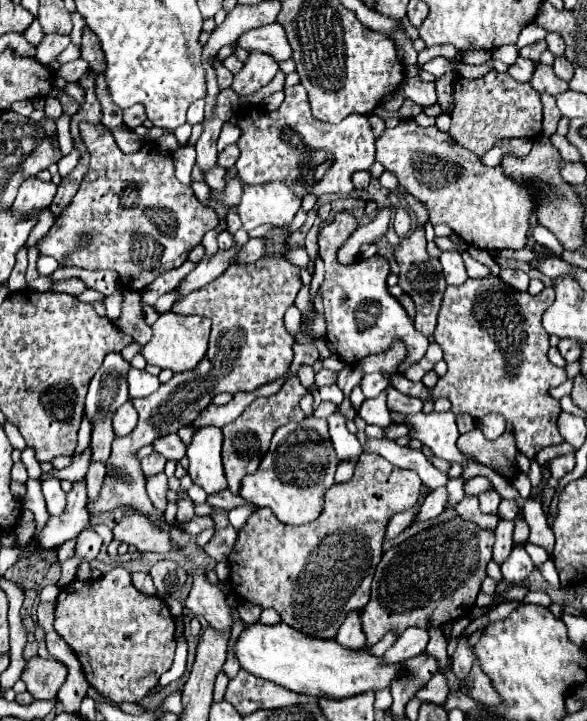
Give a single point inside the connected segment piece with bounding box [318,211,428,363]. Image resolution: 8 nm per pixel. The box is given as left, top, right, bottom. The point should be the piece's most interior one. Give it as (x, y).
(363, 318)

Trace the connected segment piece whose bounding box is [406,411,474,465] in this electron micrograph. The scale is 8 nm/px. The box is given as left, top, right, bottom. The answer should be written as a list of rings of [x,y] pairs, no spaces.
[[[452,411],[444,413],[414,413],[408,415],[408,425],[410,425],[410,439],[418,439],[420,443],[428,445],[432,453],[440,459],[446,459],[450,463],[460,463],[464,465],[474,463],[468,455],[458,451],[456,439],[458,439],[458,429],[456,429],[456,415]]]

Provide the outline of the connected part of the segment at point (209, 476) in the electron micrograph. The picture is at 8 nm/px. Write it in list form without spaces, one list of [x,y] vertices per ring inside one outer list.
[[[200,427],[194,433],[192,445],[188,447],[190,467],[188,473],[196,485],[200,485],[208,495],[228,489],[222,459],[222,431],[216,427]]]

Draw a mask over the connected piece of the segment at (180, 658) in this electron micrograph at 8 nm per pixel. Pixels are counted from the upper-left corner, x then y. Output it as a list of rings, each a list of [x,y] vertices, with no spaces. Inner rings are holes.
[[[180,639],[178,649],[176,649],[176,657],[174,657],[174,665],[166,675],[160,677],[160,685],[168,685],[172,681],[178,681],[184,675],[184,671],[186,671],[186,653],[188,653],[186,639]]]

